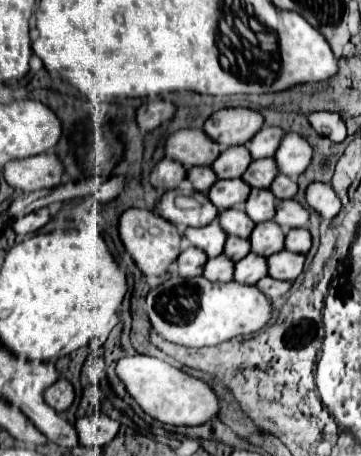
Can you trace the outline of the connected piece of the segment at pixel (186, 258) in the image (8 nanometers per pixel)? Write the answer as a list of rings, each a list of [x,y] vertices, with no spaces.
[[[187,247],[185,251],[179,253],[177,261],[175,261],[175,271],[179,277],[197,277],[203,271],[207,257],[201,249],[197,247]]]

